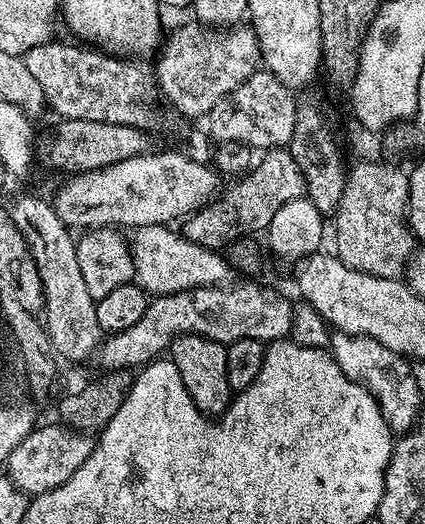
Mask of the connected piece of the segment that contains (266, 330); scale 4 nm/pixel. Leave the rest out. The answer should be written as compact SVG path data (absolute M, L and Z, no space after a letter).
M235 284L232 288L227 287L190 288L184 292L154 297L148 303L145 314L141 314L137 326L129 326L129 330L112 332L102 341L102 367L107 370L138 370L151 361L160 359L170 349L177 336L188 334L204 336L226 345L241 338L270 342L290 337L293 304L277 289L262 288L259 284Z

